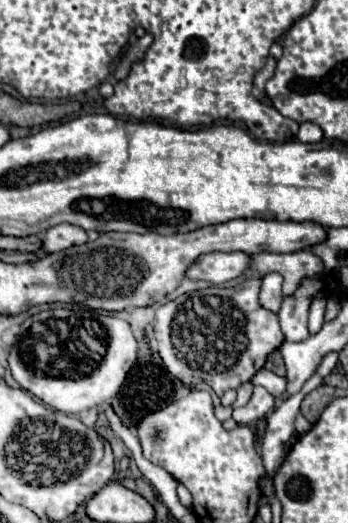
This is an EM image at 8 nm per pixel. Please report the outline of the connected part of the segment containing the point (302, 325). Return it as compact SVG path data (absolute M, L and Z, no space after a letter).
M318 276L304 278L296 294L290 298L284 298L284 304L278 312L284 340L302 342L304 338L310 336L308 334L308 306L310 306L310 298L322 288L324 288L322 278Z

